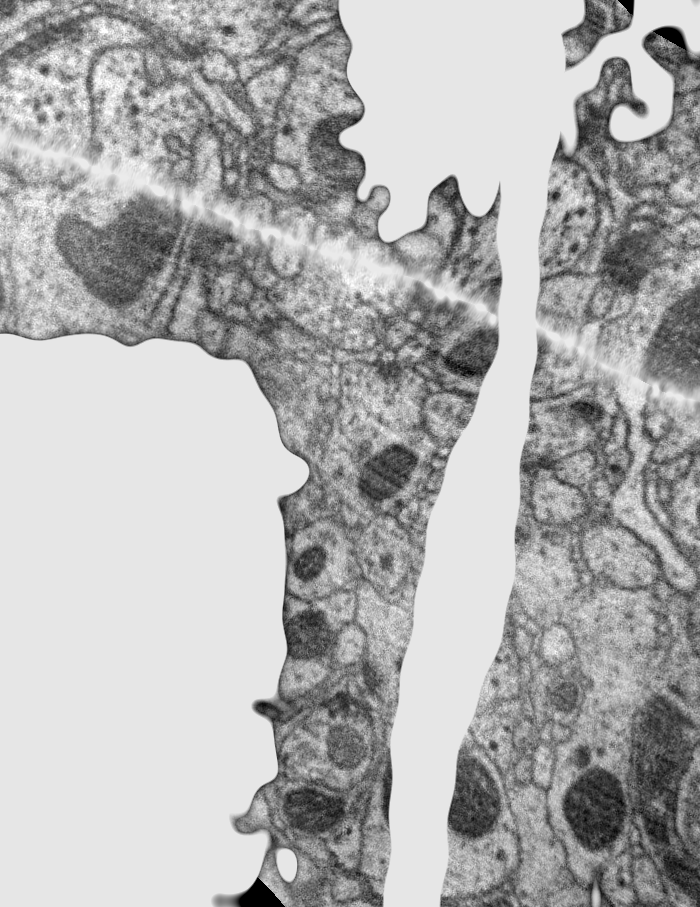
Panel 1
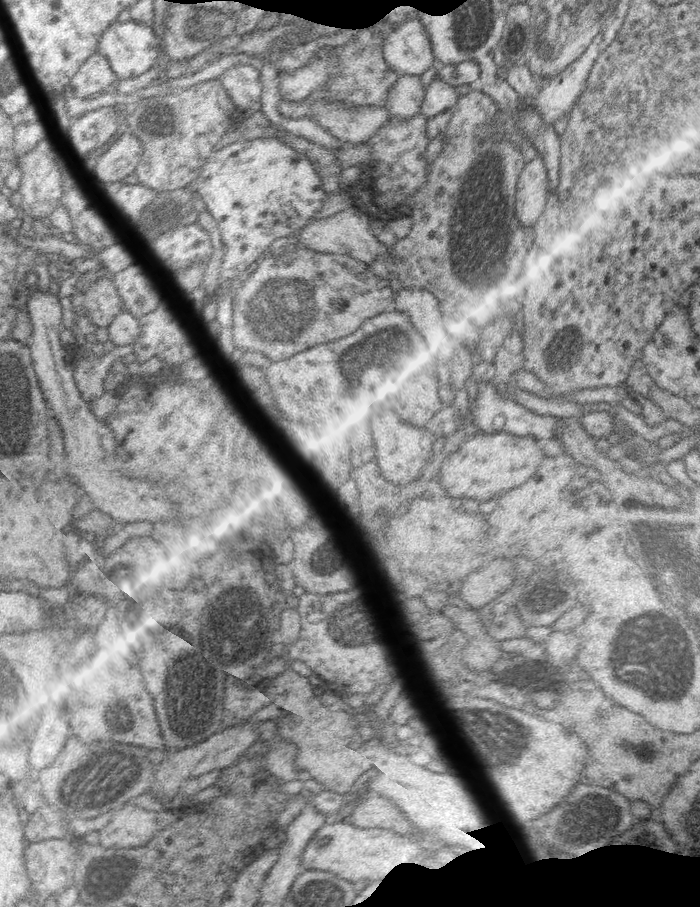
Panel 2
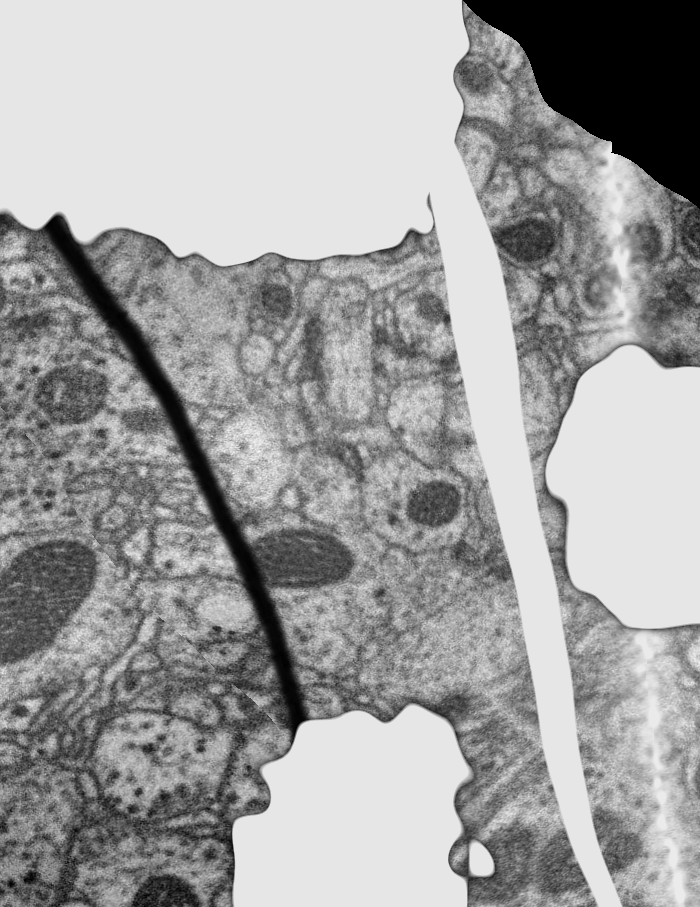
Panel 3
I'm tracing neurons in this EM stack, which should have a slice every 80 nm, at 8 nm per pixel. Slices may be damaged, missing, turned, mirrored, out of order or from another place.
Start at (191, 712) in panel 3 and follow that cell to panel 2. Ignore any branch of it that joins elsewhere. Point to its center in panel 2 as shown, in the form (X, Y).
(346, 233)

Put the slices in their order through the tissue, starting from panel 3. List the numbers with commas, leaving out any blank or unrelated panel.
3, 1, 2

